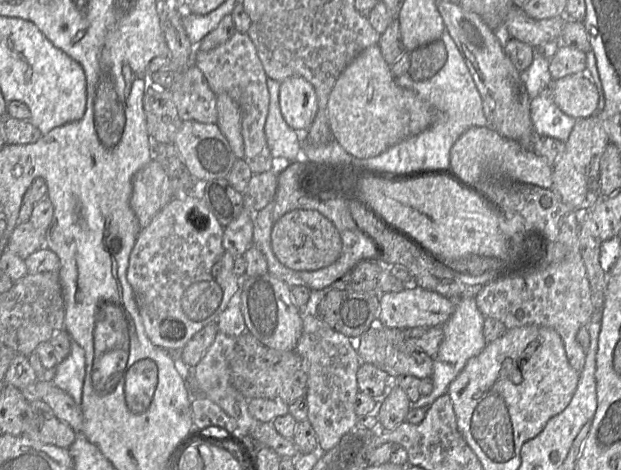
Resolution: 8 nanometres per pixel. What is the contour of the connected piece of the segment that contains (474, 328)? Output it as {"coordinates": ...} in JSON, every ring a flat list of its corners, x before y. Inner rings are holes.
{"coordinates":[[466,297,455,301,455,311,449,320,442,325,444,338,436,356,433,358,433,390,429,395,421,396,416,402,411,402,410,409,430,407,436,399,446,394,449,385,463,370,468,360,480,354,487,345,483,334,486,318,478,309,476,299]]}

